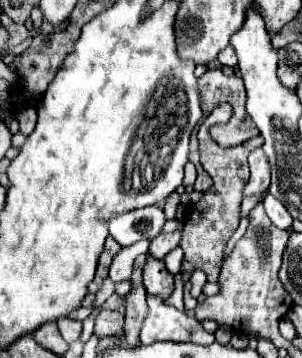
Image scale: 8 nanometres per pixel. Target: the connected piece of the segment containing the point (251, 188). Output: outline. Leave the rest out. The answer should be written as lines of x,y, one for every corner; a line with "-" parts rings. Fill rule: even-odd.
257,150
249,156
249,168
251,168
251,178
245,186
245,196
257,194
259,190
265,190
271,183
271,166
263,150

